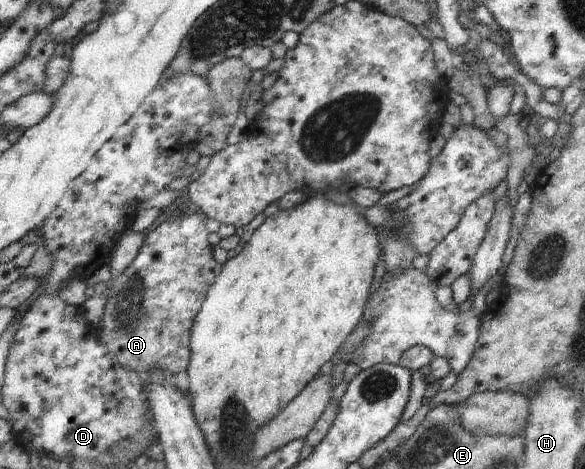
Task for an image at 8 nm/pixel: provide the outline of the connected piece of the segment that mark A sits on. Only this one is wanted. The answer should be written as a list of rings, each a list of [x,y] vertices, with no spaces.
[[[199,210],[183,211],[172,214],[144,236],[143,246],[137,258],[119,274],[115,280],[109,280],[109,296],[103,309],[103,318],[99,326],[98,338],[107,346],[107,350],[117,358],[125,368],[131,368],[142,375],[145,370],[161,368],[169,374],[187,370],[191,356],[190,336],[197,313],[207,294],[208,288],[222,271],[222,264],[213,257],[206,221],[208,217]]]

